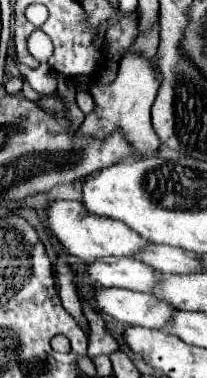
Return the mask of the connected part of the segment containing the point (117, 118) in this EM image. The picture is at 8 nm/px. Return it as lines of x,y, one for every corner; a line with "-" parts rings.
128,54
120,60
118,76
114,82
108,85
97,85
97,82
91,84
90,93
96,110
86,116
80,128
84,134
96,134
96,138
104,138
104,134
110,134
112,130
124,130
124,138
132,142
132,150
140,150
140,154
152,154
152,150
160,148
160,140
156,138
156,132
150,124
150,106
156,98
156,90
158,80
150,60
140,54

